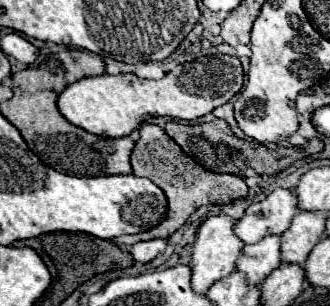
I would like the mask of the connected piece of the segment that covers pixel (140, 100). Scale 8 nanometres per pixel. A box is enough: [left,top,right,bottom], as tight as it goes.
[58,54,244,138]

